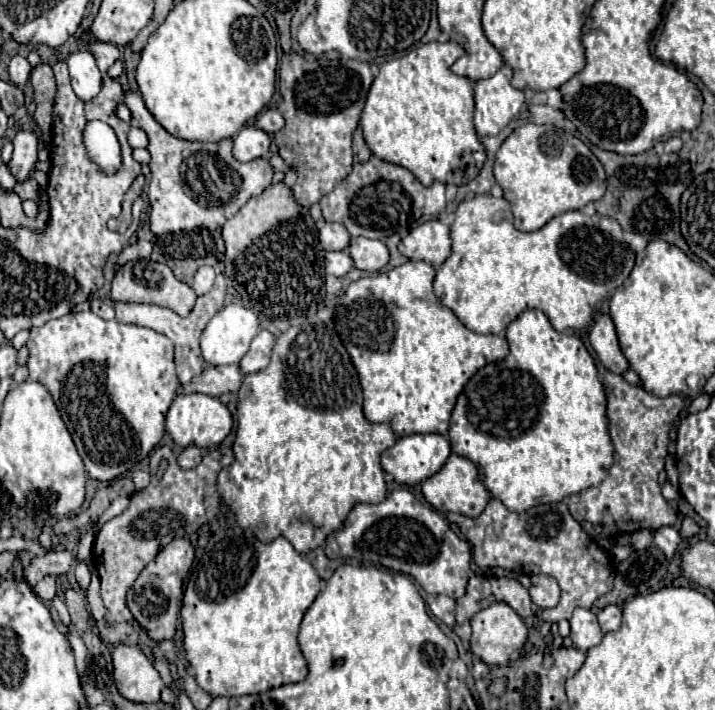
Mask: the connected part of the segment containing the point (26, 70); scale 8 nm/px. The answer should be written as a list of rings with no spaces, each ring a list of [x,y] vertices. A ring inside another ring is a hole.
[[[12,57],[10,61],[10,67],[8,67],[8,73],[10,73],[10,81],[18,87],[22,87],[28,79],[30,79],[30,71],[32,71],[32,65],[28,63],[26,57]]]

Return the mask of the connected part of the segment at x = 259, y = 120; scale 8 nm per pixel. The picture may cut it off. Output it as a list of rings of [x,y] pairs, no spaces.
[[[266,109],[264,113],[260,113],[256,117],[256,127],[270,133],[270,135],[274,135],[284,127],[284,117],[276,109]]]

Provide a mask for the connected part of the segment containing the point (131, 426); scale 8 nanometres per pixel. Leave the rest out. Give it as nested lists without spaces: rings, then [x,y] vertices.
[[[70,311],[42,327],[32,327],[26,345],[30,349],[26,363],[30,379],[44,383],[50,391],[92,479],[112,481],[120,473],[136,467],[160,443],[166,411],[180,385],[174,363],[174,345],[168,337],[154,329],[120,323],[116,319],[104,321],[92,311]]]

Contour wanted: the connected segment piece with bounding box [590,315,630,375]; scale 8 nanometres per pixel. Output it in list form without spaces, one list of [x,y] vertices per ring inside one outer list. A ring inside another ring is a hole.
[[[600,315],[596,319],[596,323],[592,325],[592,331],[590,331],[590,343],[592,343],[594,351],[598,353],[602,365],[608,371],[612,371],[616,375],[624,375],[630,369],[630,363],[626,361],[626,357],[620,349],[620,341],[618,341],[610,315]]]

